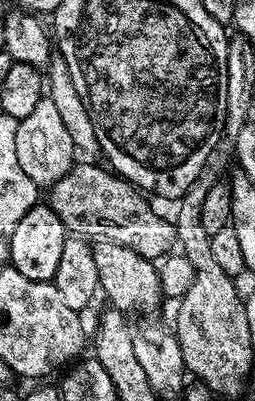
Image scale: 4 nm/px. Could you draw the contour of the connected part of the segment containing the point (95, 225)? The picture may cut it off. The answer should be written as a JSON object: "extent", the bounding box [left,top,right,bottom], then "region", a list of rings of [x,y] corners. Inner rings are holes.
{"extent":[47,163,177,262],"region":[[[74,163],[68,174],[52,184],[48,192],[47,203],[59,214],[66,233],[113,240],[154,262],[174,251],[177,244],[174,225],[153,212],[152,206],[141,197],[144,195],[108,167]]]}

